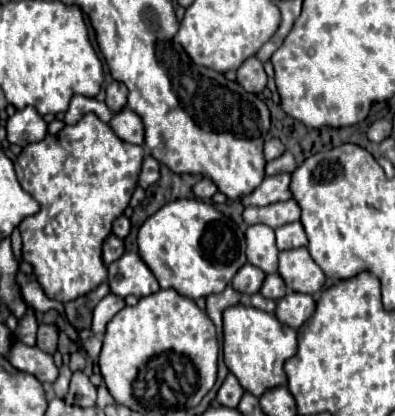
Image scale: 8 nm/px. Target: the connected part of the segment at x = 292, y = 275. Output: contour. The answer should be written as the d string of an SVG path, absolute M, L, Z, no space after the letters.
M307 247L301 249L289 249L279 253L279 275L285 279L289 291L297 293L307 293L307 295L317 295L325 287L325 273L319 269L319 265L311 259Z

